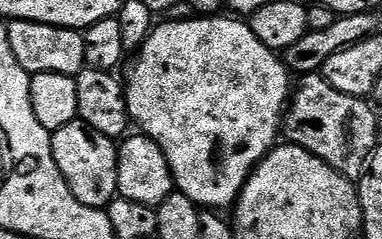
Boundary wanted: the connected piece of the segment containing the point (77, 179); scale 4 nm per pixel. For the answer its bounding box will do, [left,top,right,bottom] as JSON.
[52,119,120,210]

